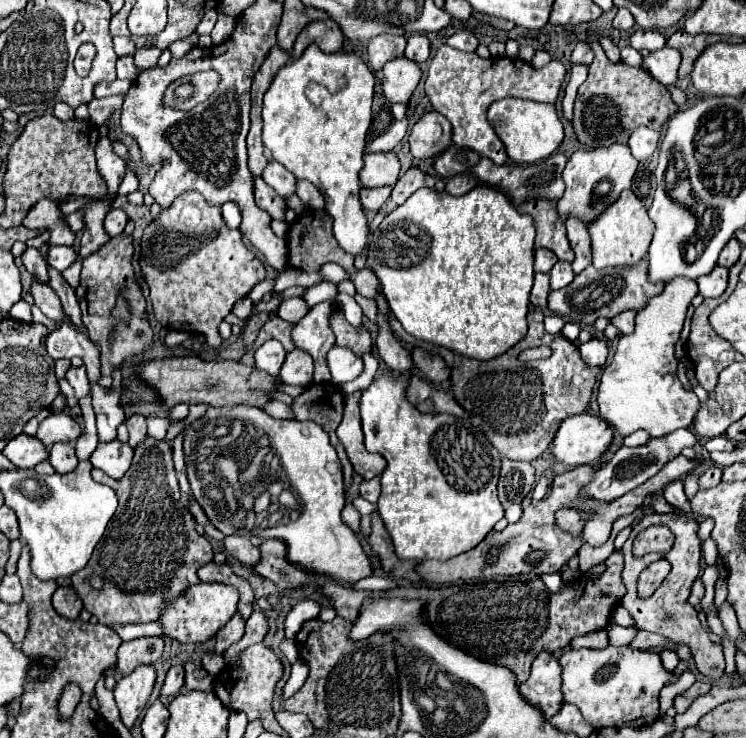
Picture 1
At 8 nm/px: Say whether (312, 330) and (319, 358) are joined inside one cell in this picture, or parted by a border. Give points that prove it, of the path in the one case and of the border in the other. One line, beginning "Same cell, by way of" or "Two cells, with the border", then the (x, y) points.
Same cell, by way of (313, 343)

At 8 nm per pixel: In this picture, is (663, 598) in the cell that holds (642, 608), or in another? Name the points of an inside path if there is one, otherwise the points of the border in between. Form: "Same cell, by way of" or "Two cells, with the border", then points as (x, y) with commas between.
Same cell, by way of (654, 606)

